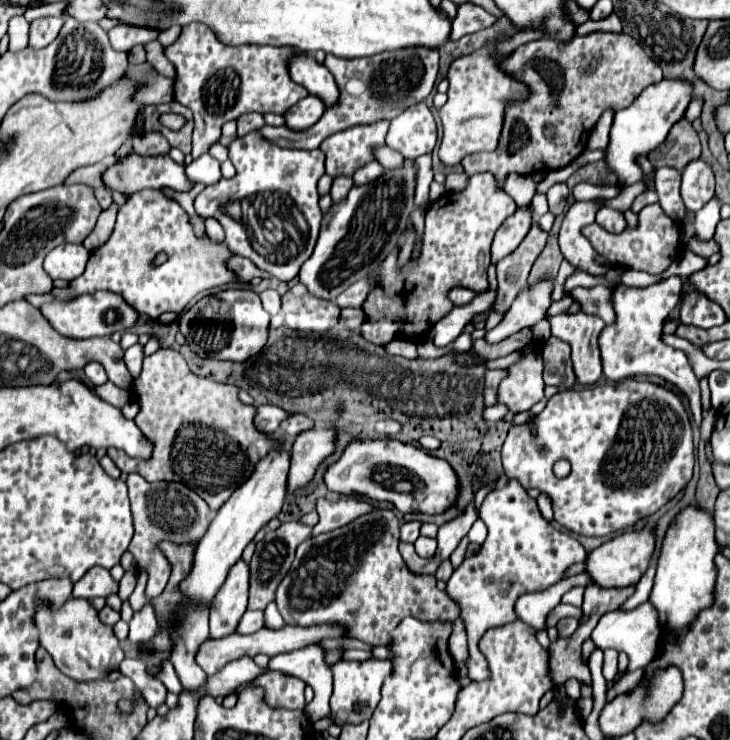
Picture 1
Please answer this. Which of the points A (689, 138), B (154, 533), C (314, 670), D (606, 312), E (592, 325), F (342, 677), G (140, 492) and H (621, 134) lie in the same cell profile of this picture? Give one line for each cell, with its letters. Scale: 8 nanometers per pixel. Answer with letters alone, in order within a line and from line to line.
A
B G
C
D
E
F
H

